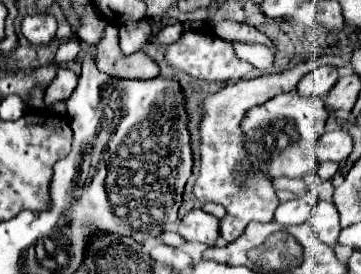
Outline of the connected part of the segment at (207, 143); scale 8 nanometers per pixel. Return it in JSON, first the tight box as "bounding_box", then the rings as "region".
{"bounding_box":[194,56,342,242],"region":[[[318,56],[308,62],[298,64],[292,70],[280,72],[280,74],[268,74],[252,80],[240,80],[238,84],[228,84],[222,90],[206,96],[200,102],[200,176],[194,184],[194,196],[200,202],[216,202],[226,208],[226,216],[220,220],[220,236],[226,242],[234,242],[240,232],[248,226],[248,222],[272,222],[274,210],[278,206],[276,192],[272,188],[272,180],[260,172],[254,170],[248,150],[244,148],[244,132],[242,132],[242,120],[246,112],[254,106],[260,106],[268,100],[272,100],[276,94],[290,92],[298,86],[298,82],[312,72],[318,66],[342,66],[340,56]]]}

